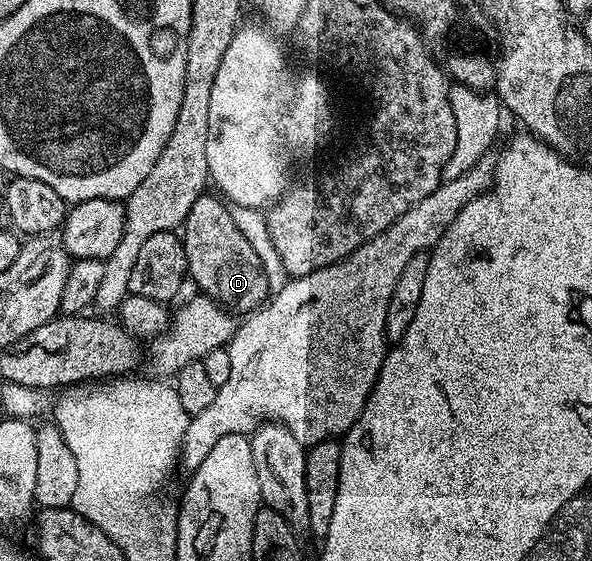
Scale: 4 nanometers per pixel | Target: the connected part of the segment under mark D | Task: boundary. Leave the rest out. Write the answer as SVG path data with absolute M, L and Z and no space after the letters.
M203 192L182 223L180 237L186 253L189 281L195 282L202 289L199 291L222 309L245 316L270 298L263 262L238 229L231 207L221 197Z

